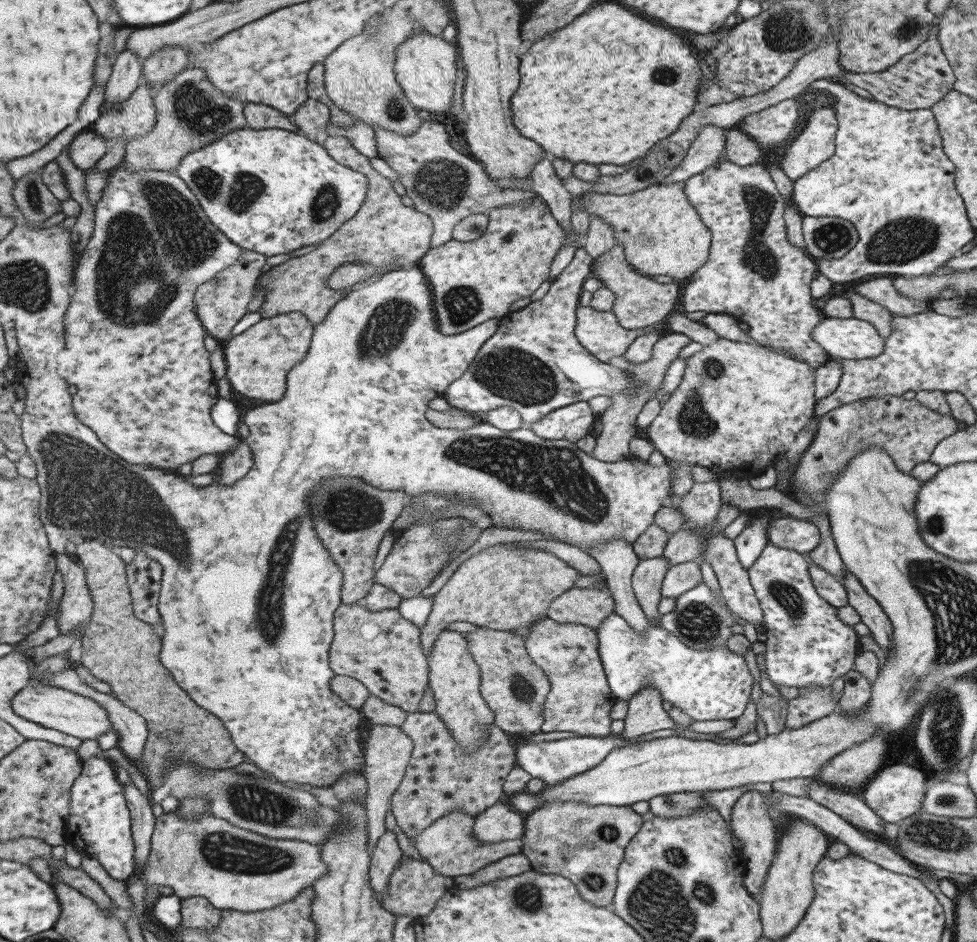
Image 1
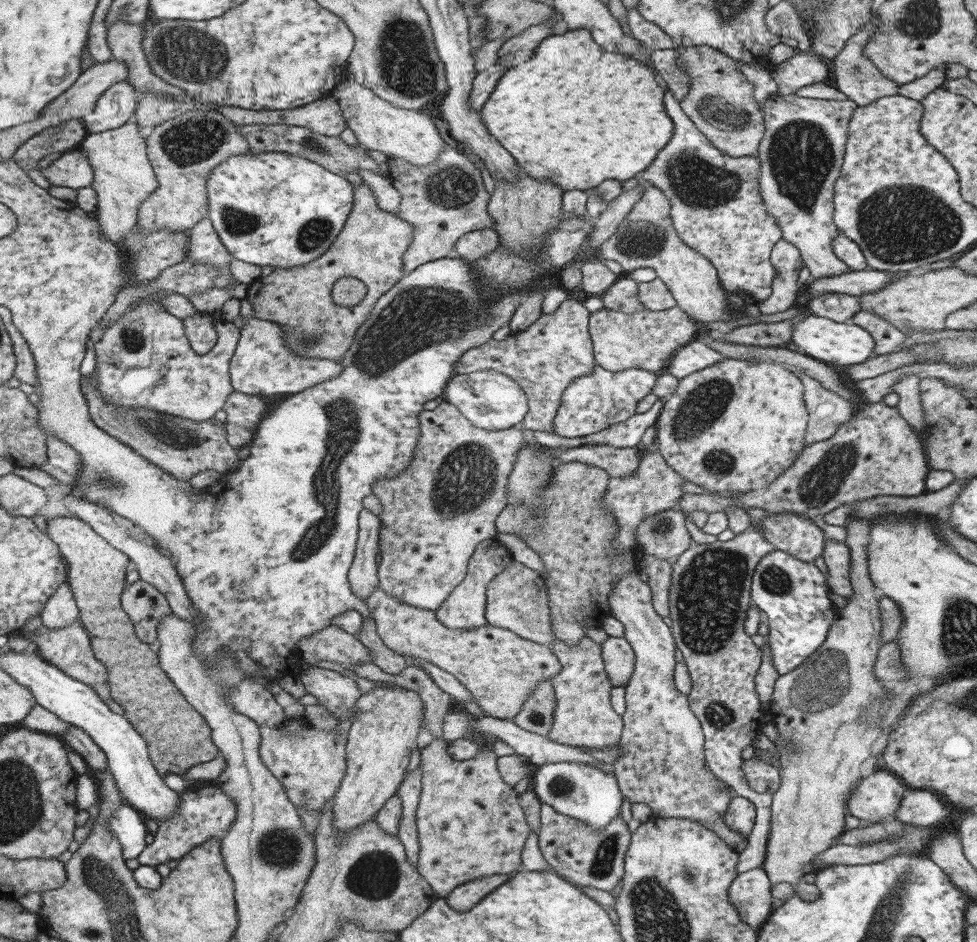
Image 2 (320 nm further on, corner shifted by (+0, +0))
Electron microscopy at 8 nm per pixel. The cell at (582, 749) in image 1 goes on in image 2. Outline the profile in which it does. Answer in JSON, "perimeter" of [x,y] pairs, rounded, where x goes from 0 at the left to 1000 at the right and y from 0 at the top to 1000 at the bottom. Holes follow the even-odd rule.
{"perimeter":[[[564,809],[552,813],[546,822],[546,841],[554,852],[561,854],[572,864],[594,870],[616,883],[624,870],[635,864],[637,843],[628,820],[619,821],[598,809]]]}

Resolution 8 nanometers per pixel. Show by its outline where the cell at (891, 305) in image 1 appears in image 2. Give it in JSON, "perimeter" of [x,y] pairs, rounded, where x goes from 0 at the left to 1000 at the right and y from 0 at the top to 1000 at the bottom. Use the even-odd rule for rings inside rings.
{"perimeter":[[[793,98],[779,110],[782,141],[780,142],[773,167],[777,173],[776,201],[782,222],[792,231],[799,245],[798,254],[810,258],[818,268],[821,278],[828,287],[828,296],[849,295],[869,289],[869,285],[858,276],[851,265],[851,256],[859,248],[852,235],[853,196],[862,175],[867,133],[878,113],[869,105],[842,106],[822,104],[812,99],[798,101]]]}

